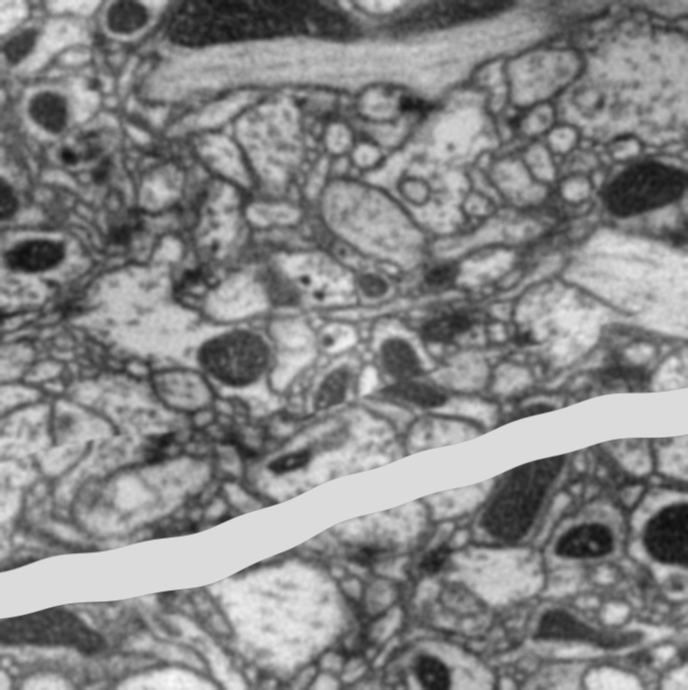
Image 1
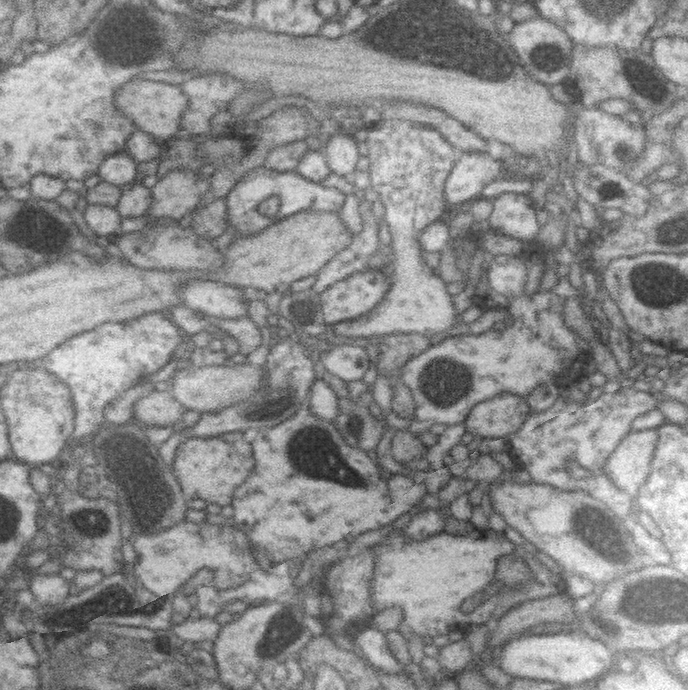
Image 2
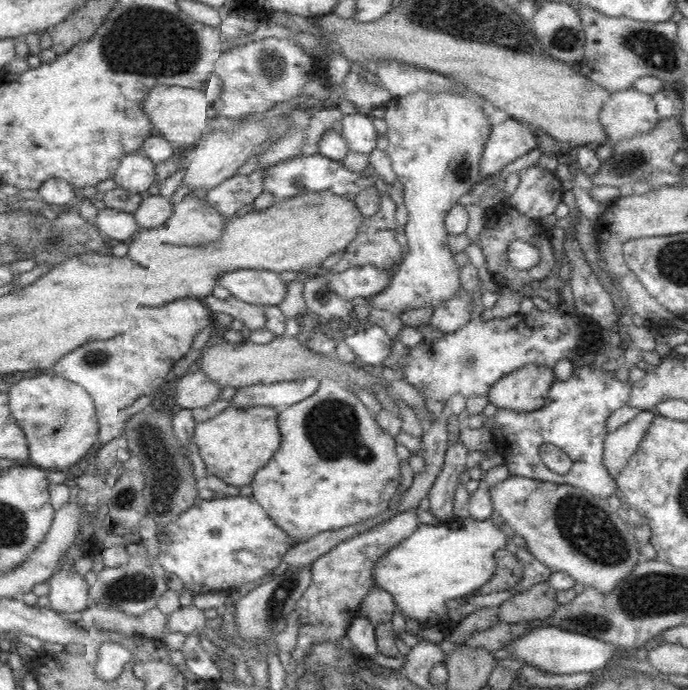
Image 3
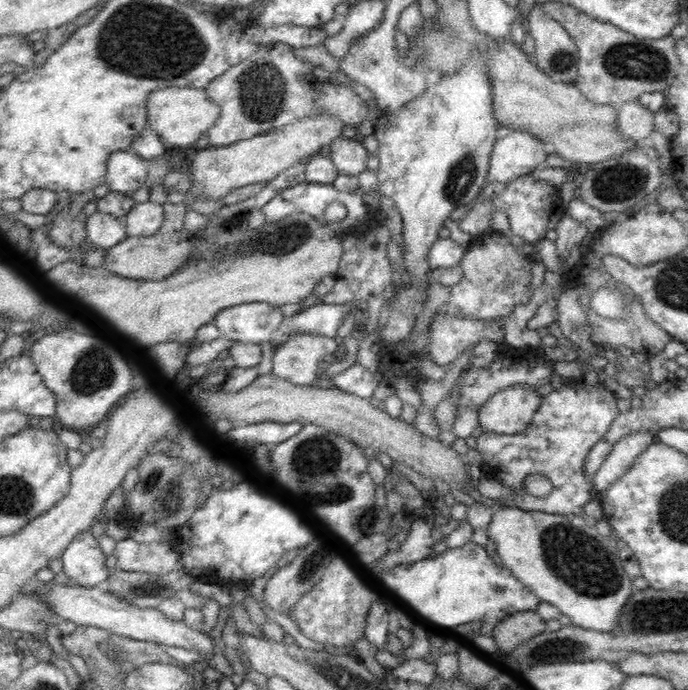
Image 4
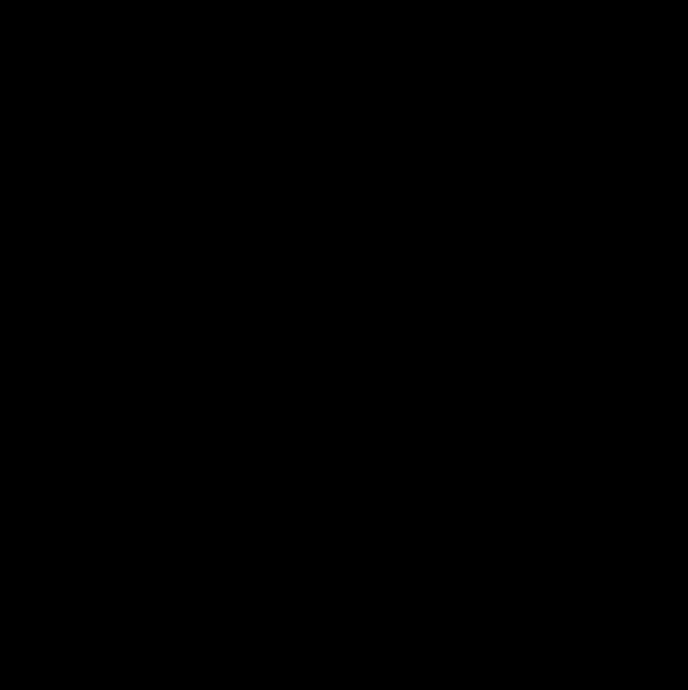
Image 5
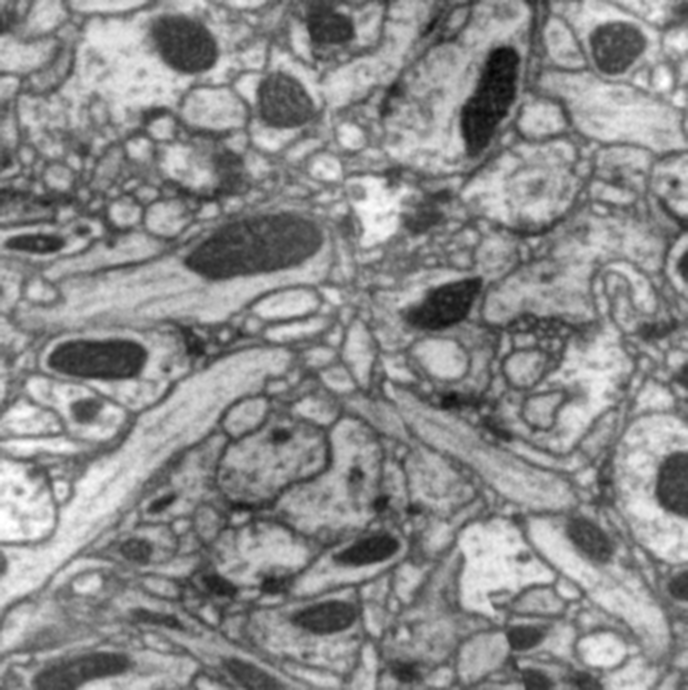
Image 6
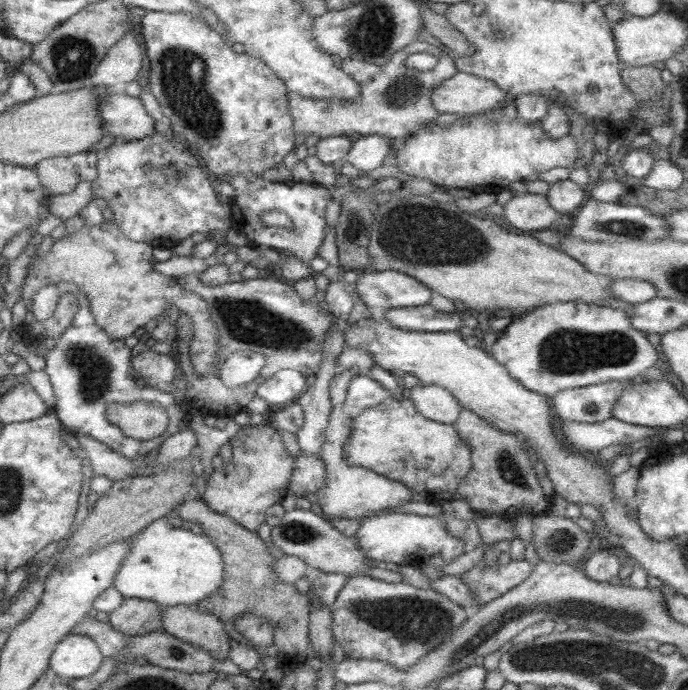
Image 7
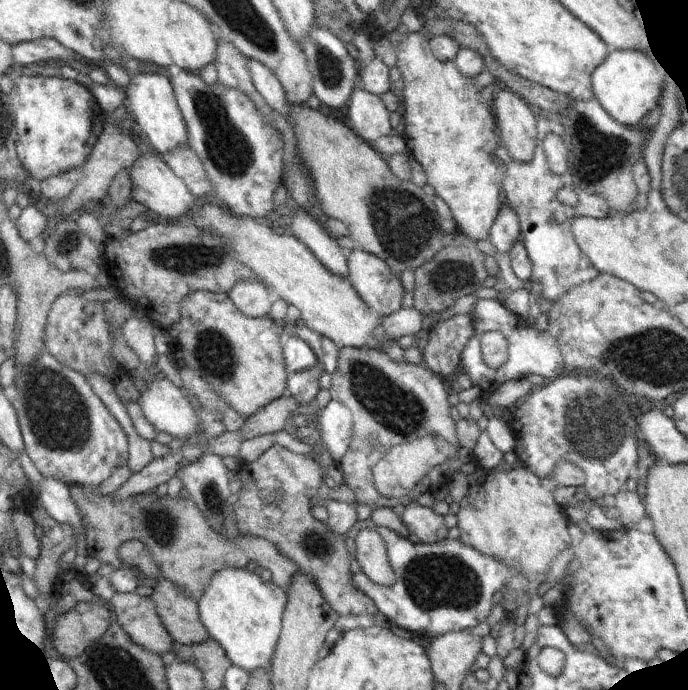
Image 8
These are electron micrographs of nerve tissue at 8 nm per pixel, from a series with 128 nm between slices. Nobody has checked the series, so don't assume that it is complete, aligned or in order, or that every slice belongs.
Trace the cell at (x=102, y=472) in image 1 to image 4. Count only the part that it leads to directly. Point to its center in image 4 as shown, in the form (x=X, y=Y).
(x=554, y=446)

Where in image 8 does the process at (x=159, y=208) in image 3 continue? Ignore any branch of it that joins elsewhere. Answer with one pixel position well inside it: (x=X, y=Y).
(x=371, y=117)

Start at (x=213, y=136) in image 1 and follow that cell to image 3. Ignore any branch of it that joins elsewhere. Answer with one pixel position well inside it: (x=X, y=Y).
(x=508, y=141)

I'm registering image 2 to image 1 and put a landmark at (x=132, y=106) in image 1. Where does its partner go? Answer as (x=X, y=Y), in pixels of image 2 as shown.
(x=544, y=143)

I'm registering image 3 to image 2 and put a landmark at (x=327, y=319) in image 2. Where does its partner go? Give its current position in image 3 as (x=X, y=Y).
(x=347, y=299)

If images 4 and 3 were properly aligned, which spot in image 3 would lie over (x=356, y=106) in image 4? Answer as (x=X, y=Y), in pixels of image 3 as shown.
(x=363, y=86)

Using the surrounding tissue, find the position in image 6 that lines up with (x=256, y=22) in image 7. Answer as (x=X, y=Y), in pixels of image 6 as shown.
(x=427, y=11)

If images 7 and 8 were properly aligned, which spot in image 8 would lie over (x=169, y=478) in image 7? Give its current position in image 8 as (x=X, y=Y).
(x=309, y=561)

